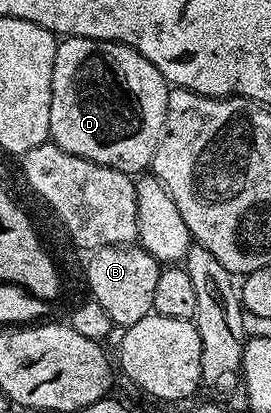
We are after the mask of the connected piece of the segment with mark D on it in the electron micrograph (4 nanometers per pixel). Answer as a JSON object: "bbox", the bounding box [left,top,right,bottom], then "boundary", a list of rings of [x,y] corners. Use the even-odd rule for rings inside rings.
{"bbox":[50,35,172,177],"boundary":[[[75,35],[63,38],[56,49],[52,65],[52,109],[50,139],[60,149],[93,163],[111,167],[134,177],[151,166],[164,129],[168,97],[172,87],[136,49],[116,41],[100,41]]]}

